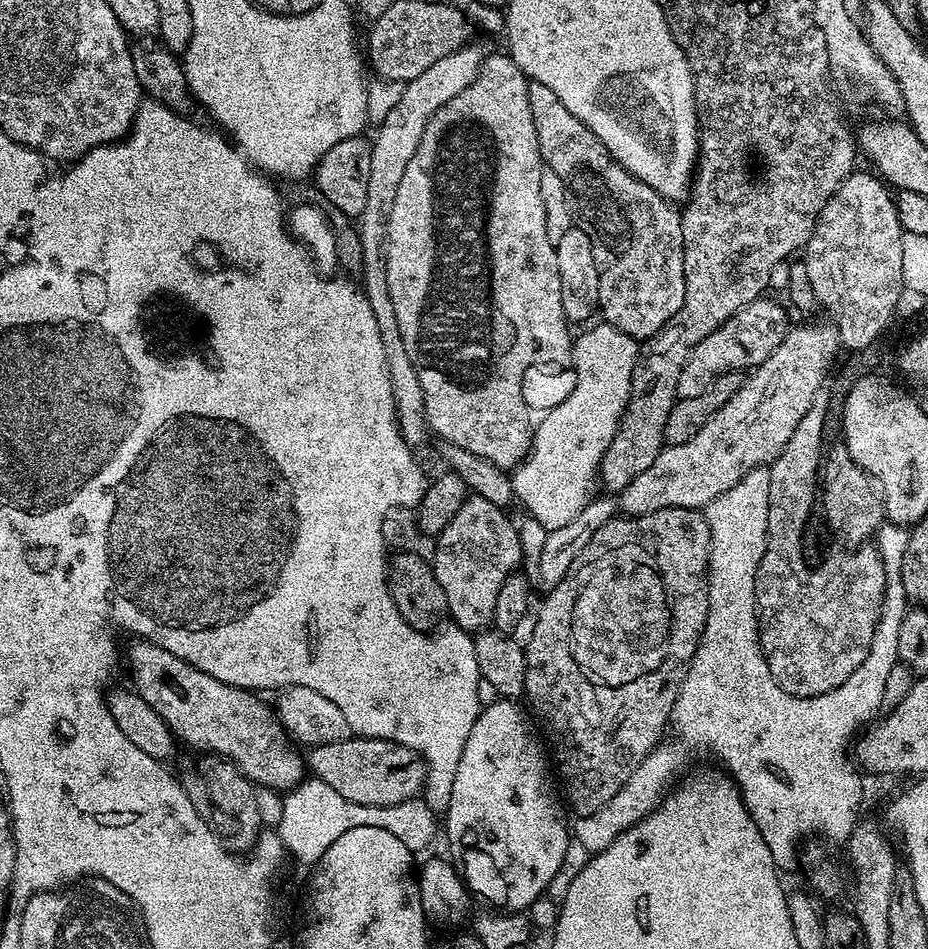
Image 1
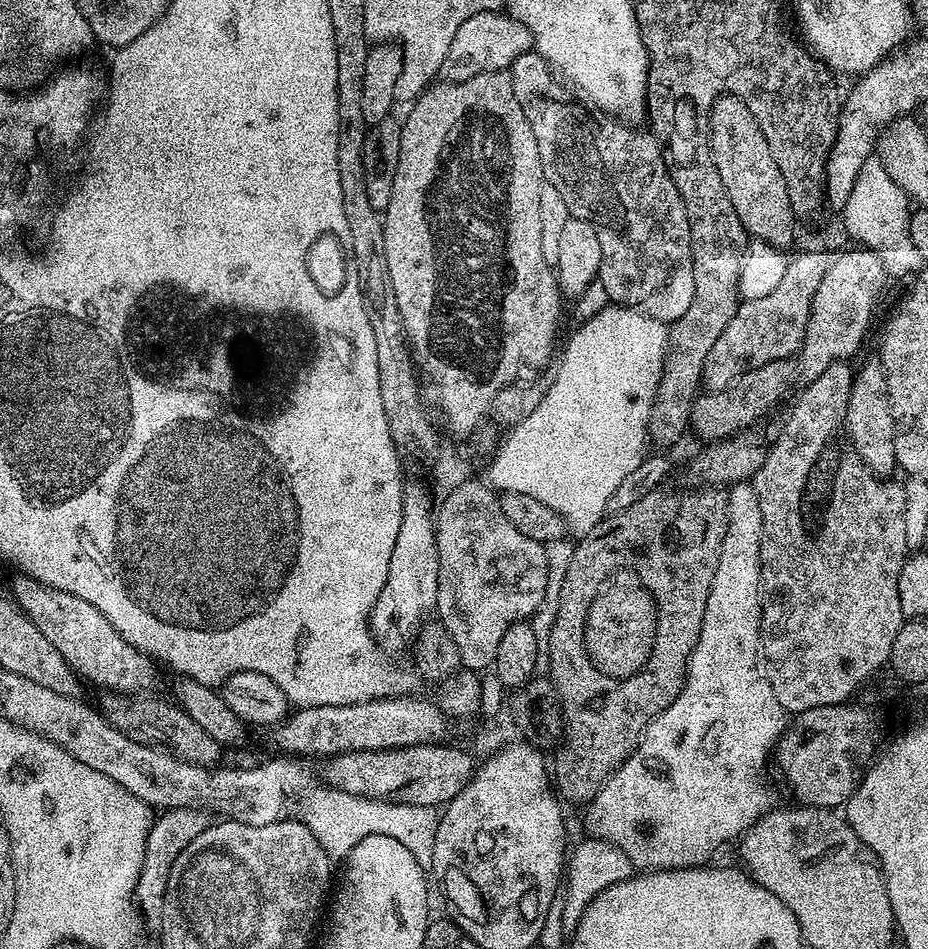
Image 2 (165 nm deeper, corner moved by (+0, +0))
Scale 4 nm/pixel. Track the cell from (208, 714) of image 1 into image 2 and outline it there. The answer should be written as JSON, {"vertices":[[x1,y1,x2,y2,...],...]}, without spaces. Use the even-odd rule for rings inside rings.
{"vertices":[[16,574,16,577,12,580,12,592,10,591,11,599,14,601,17,608,21,612,27,614,30,618,30,622,34,622,34,626,38,626,38,630,42,630,42,634,50,642,50,646,54,646,54,650,58,650,58,654,62,654,62,658,66,658,66,662,72,667,72,671,76,673,77,677,89,680,92,684,97,684,98,687,104,688,100,690,107,690,112,694,140,694,148,688,156,680,156,668,157,665,154,663,153,657,146,652,139,652,136,645,131,640,122,638,122,634,118,634,118,630,114,630,114,626,106,618,103,608,98,606,90,606,90,602,86,602,86,598,78,598,74,594,66,594,66,590,58,590,57,588,47,588,45,584,39,584,37,580,31,580,28,576,23,574]]}

